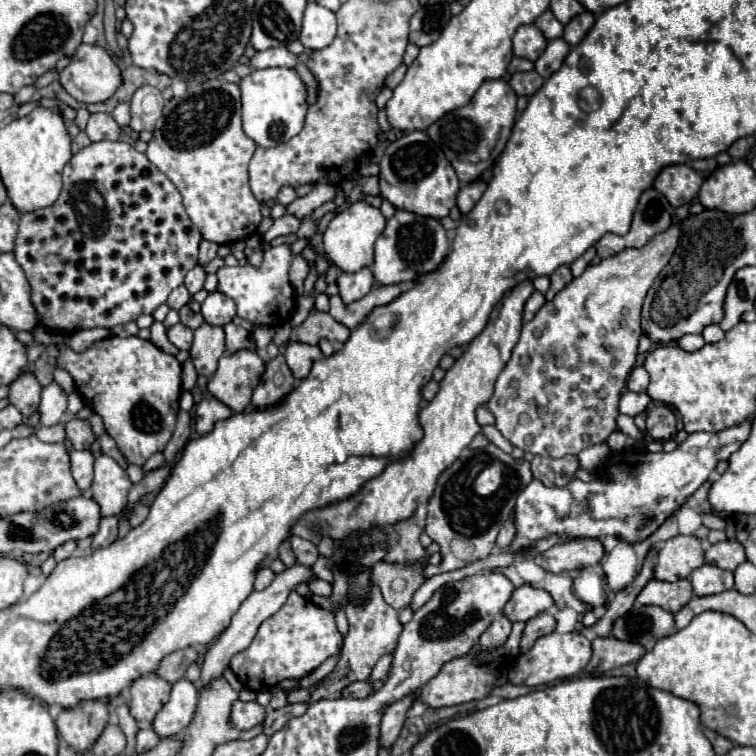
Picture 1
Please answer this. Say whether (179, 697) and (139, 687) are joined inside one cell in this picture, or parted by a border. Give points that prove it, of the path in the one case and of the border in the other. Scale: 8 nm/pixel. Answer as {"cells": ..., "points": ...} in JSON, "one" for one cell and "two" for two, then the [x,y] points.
{"cells":"two","points":[[150,725],[153,723],[156,714],[162,709],[162,706],[170,699],[172,685]]}

